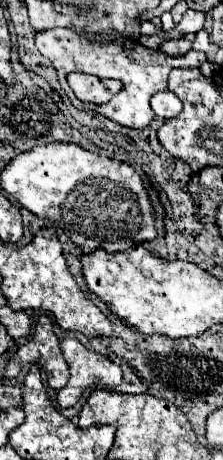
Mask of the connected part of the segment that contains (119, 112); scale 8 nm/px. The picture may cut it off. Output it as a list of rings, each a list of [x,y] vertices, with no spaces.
[[[72,29],[38,31],[36,33],[36,47],[56,67],[58,79],[60,79],[60,85],[64,91],[70,89],[66,77],[68,77],[68,73],[74,73],[74,71],[82,71],[82,73],[100,78],[120,79],[124,83],[124,89],[116,97],[112,97],[108,103],[94,105],[92,109],[102,113],[104,117],[108,117],[120,125],[132,127],[132,129],[144,129],[156,117],[152,113],[152,107],[150,107],[150,97],[158,91],[168,89],[168,77],[170,77],[172,69],[176,69],[176,67],[184,67],[184,69],[186,67],[200,67],[206,61],[206,53],[194,51],[194,49],[188,51],[186,55],[170,57],[170,55],[162,53],[160,49],[144,47],[136,39],[128,41],[128,39],[110,39],[110,37],[96,35],[96,41],[90,41]]]

